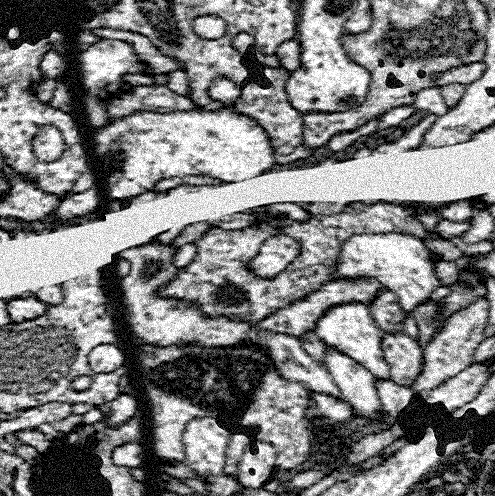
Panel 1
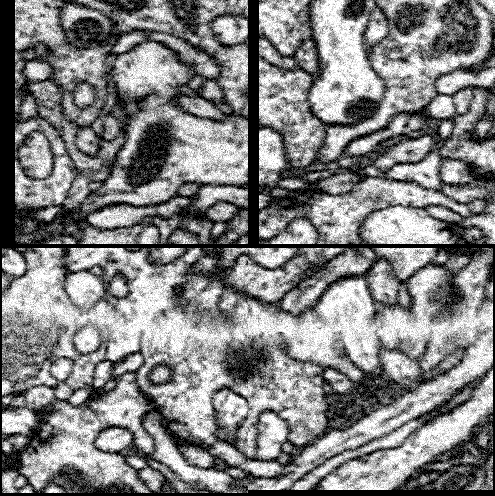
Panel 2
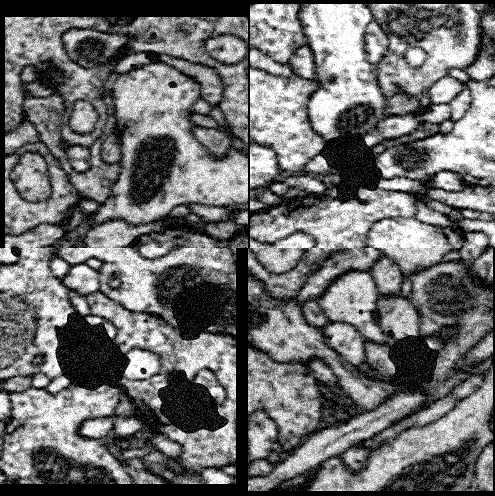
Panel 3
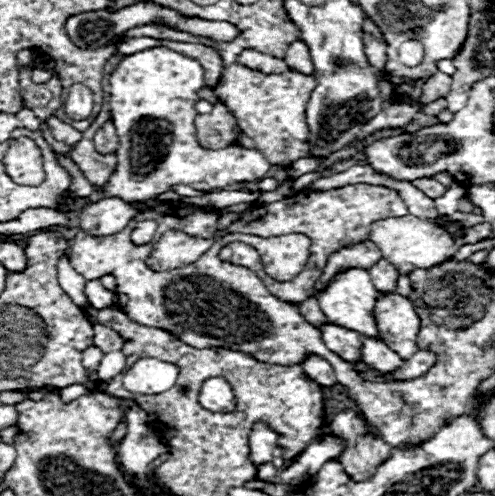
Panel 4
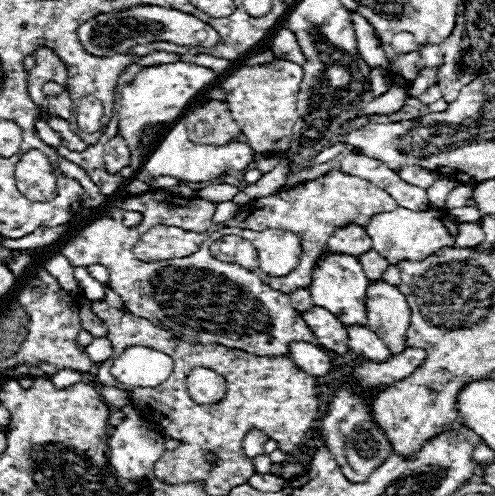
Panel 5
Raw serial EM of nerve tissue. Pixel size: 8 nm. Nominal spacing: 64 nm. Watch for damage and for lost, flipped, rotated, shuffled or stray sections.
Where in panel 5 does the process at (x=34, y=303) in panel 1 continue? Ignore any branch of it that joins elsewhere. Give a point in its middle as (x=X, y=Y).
(x=0, y=284)

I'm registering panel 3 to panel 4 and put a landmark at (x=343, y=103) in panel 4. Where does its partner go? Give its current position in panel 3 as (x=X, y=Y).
(x=345, y=106)

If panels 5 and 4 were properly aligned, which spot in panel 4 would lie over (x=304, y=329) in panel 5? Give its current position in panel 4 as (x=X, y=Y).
(x=309, y=334)

